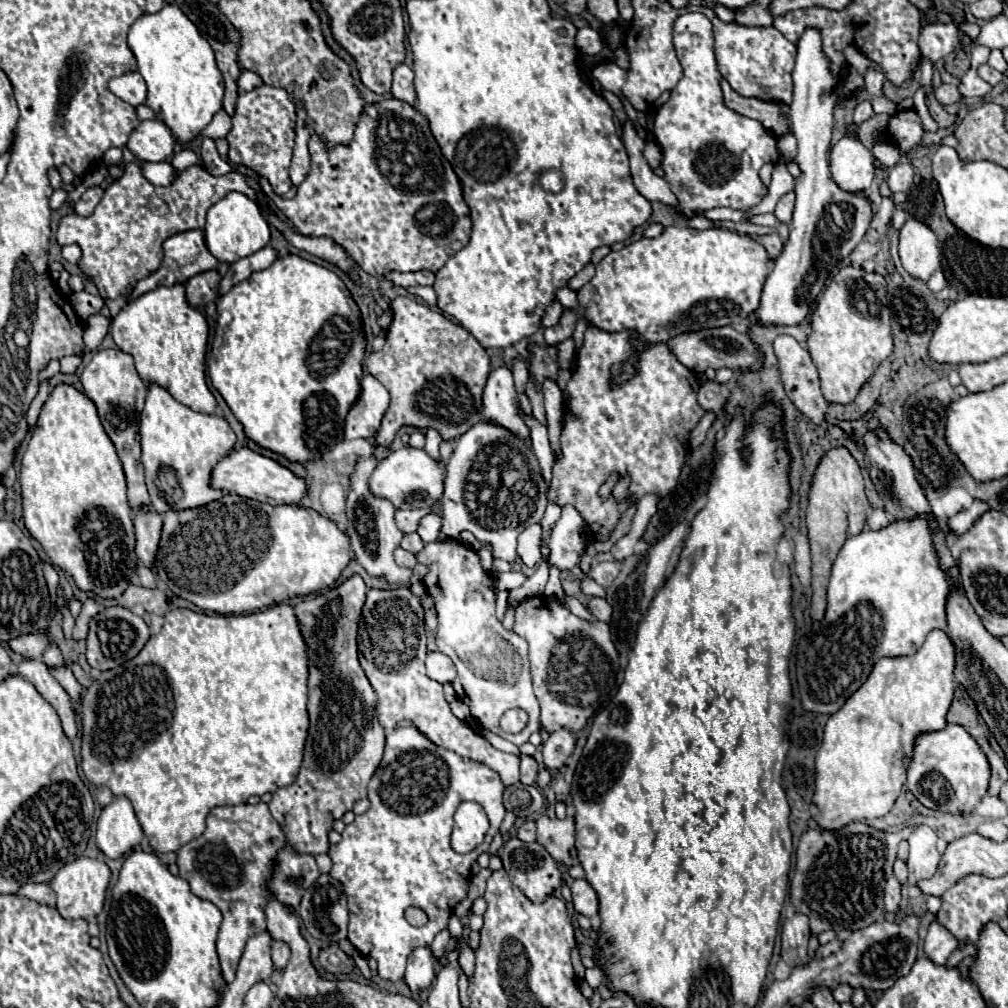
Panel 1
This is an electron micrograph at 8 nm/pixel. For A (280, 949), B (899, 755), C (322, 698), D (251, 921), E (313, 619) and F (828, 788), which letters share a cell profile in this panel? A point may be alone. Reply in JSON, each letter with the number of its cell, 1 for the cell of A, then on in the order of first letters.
{"A":1,"B":2,"C":3,"D":4,"E":3,"F":2}

